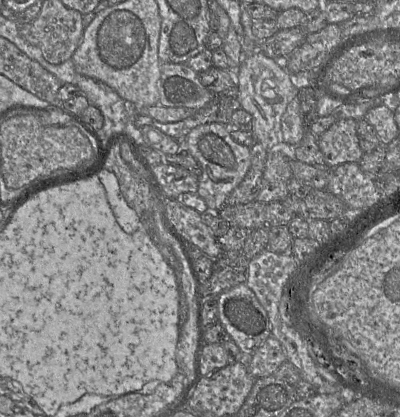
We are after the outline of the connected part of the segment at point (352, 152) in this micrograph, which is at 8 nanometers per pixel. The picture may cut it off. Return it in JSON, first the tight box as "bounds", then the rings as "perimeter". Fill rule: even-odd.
{"bounds":[318,119,365,168],"perimeter":[[[340,119],[318,137],[326,167],[334,168],[344,163],[360,162],[365,153],[359,145],[357,126],[357,120]]]}

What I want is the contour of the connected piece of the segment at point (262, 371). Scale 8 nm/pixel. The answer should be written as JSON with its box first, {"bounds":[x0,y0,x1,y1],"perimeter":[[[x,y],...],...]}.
{"bounds":[246,335,286,378],"perimeter":[[[272,335],[246,358],[248,370],[255,378],[273,375],[286,360],[281,343]]]}

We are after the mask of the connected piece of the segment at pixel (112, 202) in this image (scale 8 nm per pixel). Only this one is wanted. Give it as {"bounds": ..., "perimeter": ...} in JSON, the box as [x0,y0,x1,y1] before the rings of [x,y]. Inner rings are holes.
{"bounds":[97,168,145,234],"perimeter":[[[104,168],[97,175],[105,189],[107,200],[119,226],[128,234],[145,229],[145,225],[136,211],[127,204],[115,174]]]}

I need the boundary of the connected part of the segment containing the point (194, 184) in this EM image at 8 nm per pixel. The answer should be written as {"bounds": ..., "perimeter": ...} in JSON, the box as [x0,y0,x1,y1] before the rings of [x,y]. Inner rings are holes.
{"bounds":[150,163,199,199],"perimeter":[[[162,163],[150,168],[166,199],[177,199],[184,193],[197,193],[199,178],[187,169],[170,163]]]}

